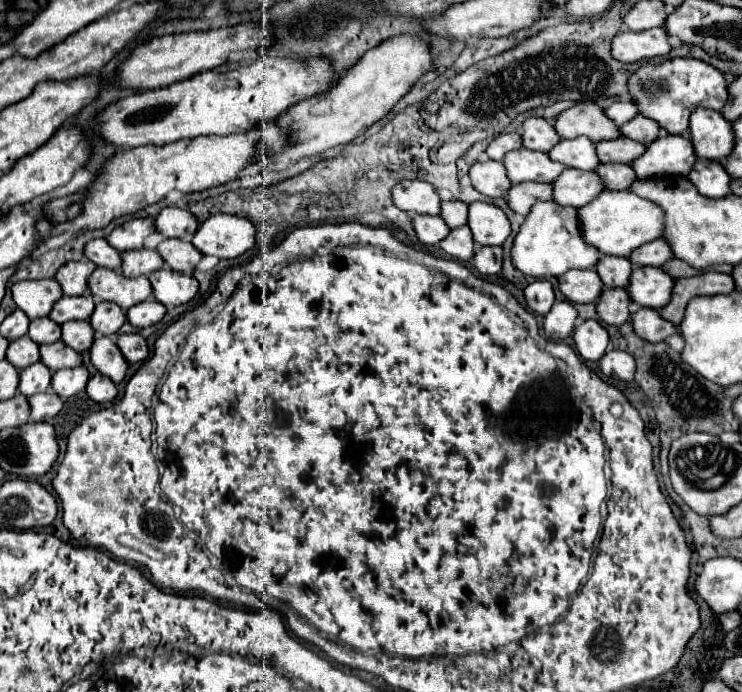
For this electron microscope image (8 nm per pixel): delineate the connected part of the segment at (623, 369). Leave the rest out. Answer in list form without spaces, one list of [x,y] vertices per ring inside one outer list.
[[[612,350],[612,352],[606,352],[600,362],[598,362],[598,368],[604,376],[612,376],[616,380],[624,380],[624,382],[632,382],[634,380],[634,358],[628,354],[628,352],[622,352],[622,350]]]

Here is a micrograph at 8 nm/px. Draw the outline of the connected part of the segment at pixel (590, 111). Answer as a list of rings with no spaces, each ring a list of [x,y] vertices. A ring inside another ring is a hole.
[[[578,102],[576,106],[560,112],[554,130],[562,140],[588,136],[592,142],[618,138],[618,126],[594,102]]]

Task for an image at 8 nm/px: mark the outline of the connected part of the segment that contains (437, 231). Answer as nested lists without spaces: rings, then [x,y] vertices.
[[[416,216],[412,220],[412,226],[414,226],[414,232],[416,232],[418,240],[426,246],[438,244],[442,238],[446,238],[444,234],[450,232],[450,228],[444,226],[440,216]]]

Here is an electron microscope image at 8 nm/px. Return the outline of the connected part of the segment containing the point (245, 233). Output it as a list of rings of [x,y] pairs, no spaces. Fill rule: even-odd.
[[[220,212],[198,226],[192,244],[204,256],[236,258],[256,244],[256,226],[244,216]]]

